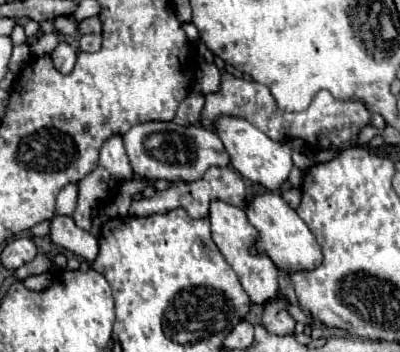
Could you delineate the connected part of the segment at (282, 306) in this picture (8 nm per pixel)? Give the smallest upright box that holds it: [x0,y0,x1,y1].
[263,295,295,335]

